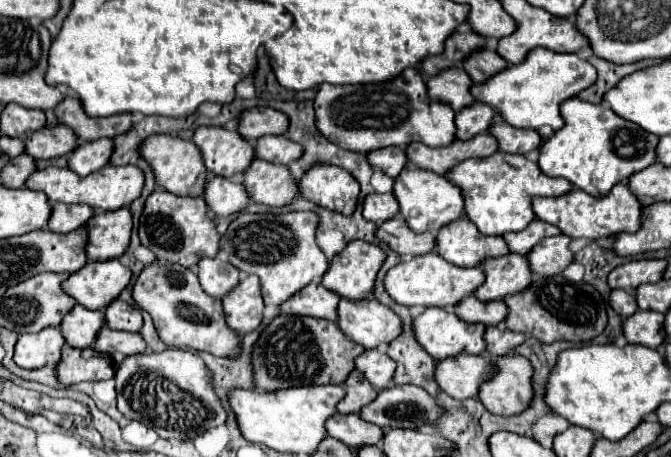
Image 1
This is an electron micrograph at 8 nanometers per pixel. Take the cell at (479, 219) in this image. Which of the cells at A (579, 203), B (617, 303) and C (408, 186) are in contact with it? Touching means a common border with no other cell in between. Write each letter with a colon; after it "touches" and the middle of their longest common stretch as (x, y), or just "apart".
A: touches (547, 196)
B: apart
C: touches (461, 194)

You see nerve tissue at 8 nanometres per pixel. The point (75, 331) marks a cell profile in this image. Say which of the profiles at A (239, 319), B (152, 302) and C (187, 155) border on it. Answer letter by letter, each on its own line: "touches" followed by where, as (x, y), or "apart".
A: apart
B: apart
C: apart

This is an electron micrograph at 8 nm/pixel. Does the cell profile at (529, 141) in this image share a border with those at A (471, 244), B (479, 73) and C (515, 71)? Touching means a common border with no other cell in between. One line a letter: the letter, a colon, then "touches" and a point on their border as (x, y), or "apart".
A: apart
B: apart
C: touches (515, 126)

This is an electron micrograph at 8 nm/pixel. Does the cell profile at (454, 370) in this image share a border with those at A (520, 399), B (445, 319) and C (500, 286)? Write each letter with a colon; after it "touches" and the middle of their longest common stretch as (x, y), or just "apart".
A: touches (490, 379)
B: touches (462, 353)
C: apart

